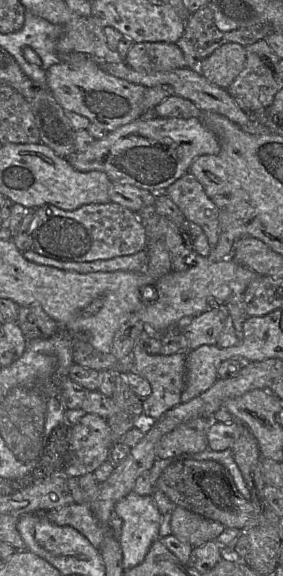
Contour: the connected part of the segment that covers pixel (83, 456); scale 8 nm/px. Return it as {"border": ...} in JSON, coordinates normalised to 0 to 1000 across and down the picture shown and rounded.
{"border":[[[300,719],[251,741],[251,760],[223,823],[269,828],[332,819],[385,797],[396,771],[378,729],[339,719]]]}

